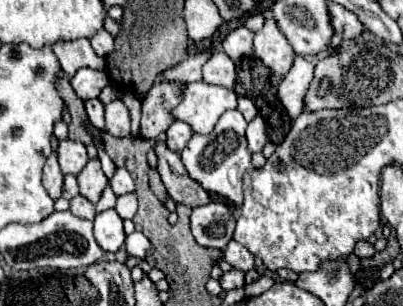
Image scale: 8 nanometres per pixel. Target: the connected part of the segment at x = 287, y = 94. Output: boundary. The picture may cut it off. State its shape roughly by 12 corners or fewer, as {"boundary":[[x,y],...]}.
{"boundary":[[296,55],[278,83],[278,97],[292,119],[304,111],[314,65]]}

